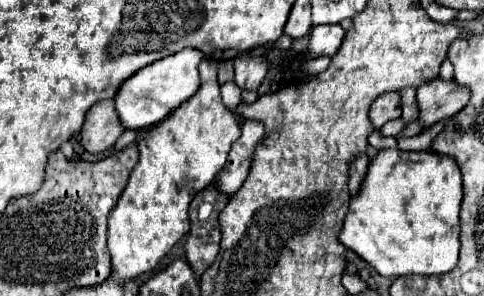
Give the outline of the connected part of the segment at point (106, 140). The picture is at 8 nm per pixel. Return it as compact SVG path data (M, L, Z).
M101 100L87 112L85 124L79 132L79 142L85 148L85 152L99 154L109 150L121 134L123 128L115 114L113 100Z

